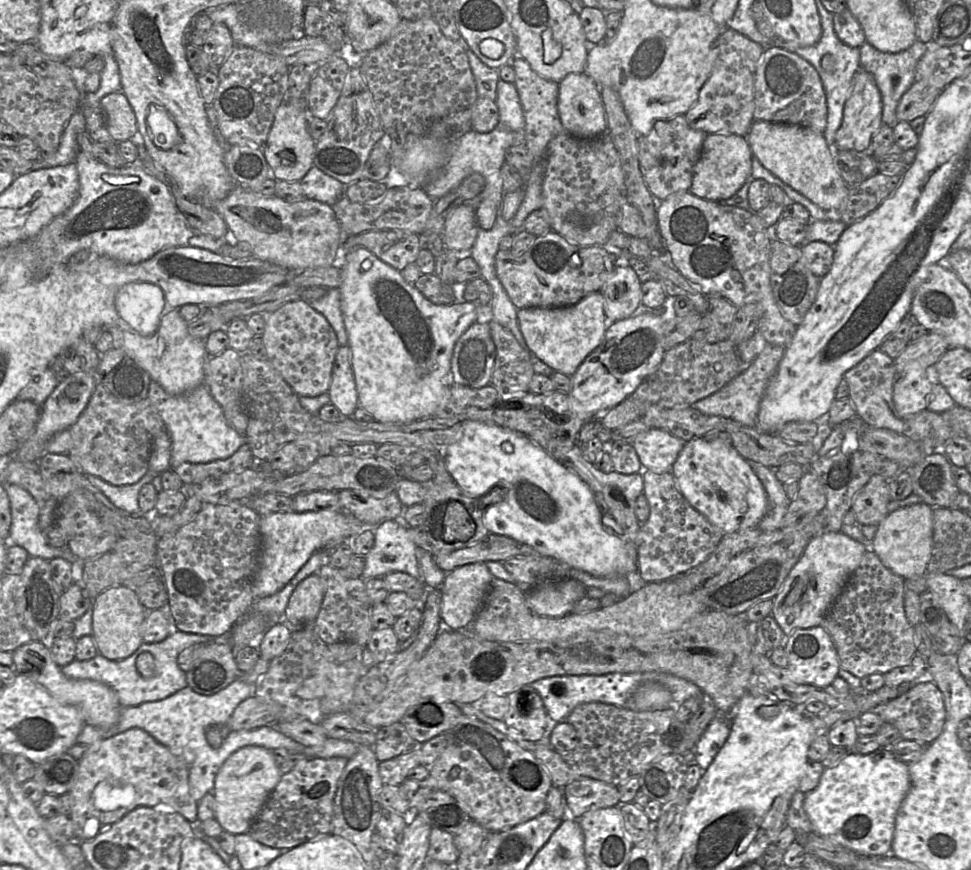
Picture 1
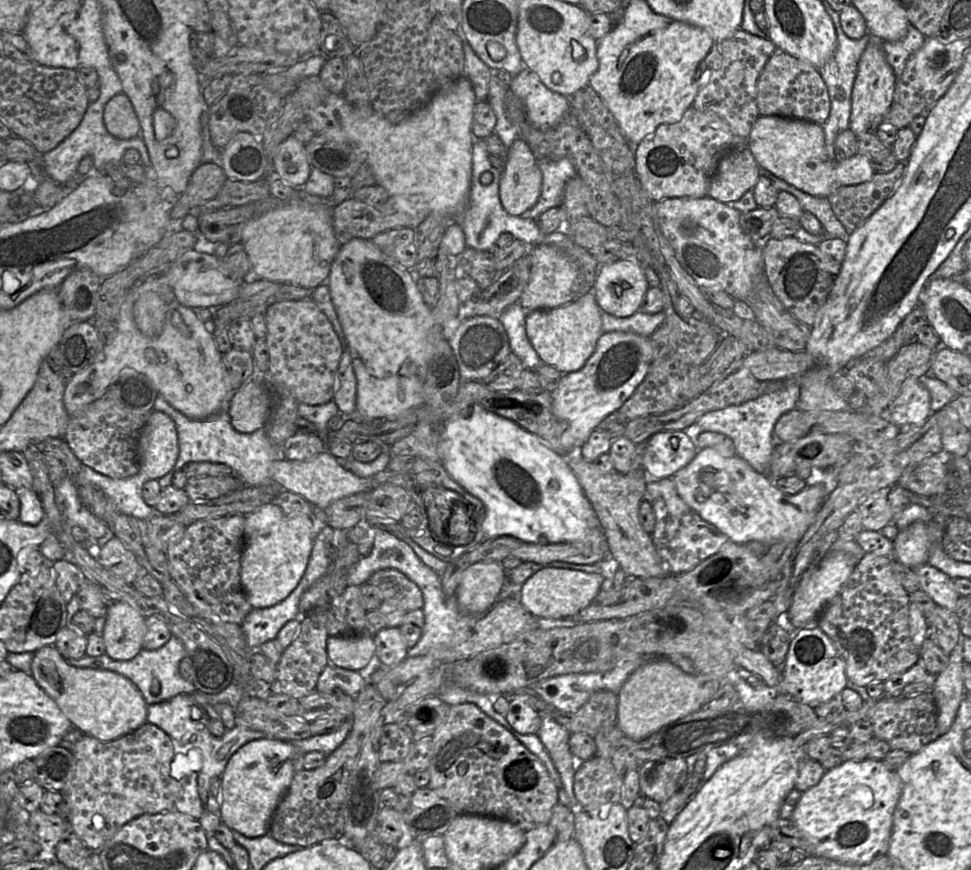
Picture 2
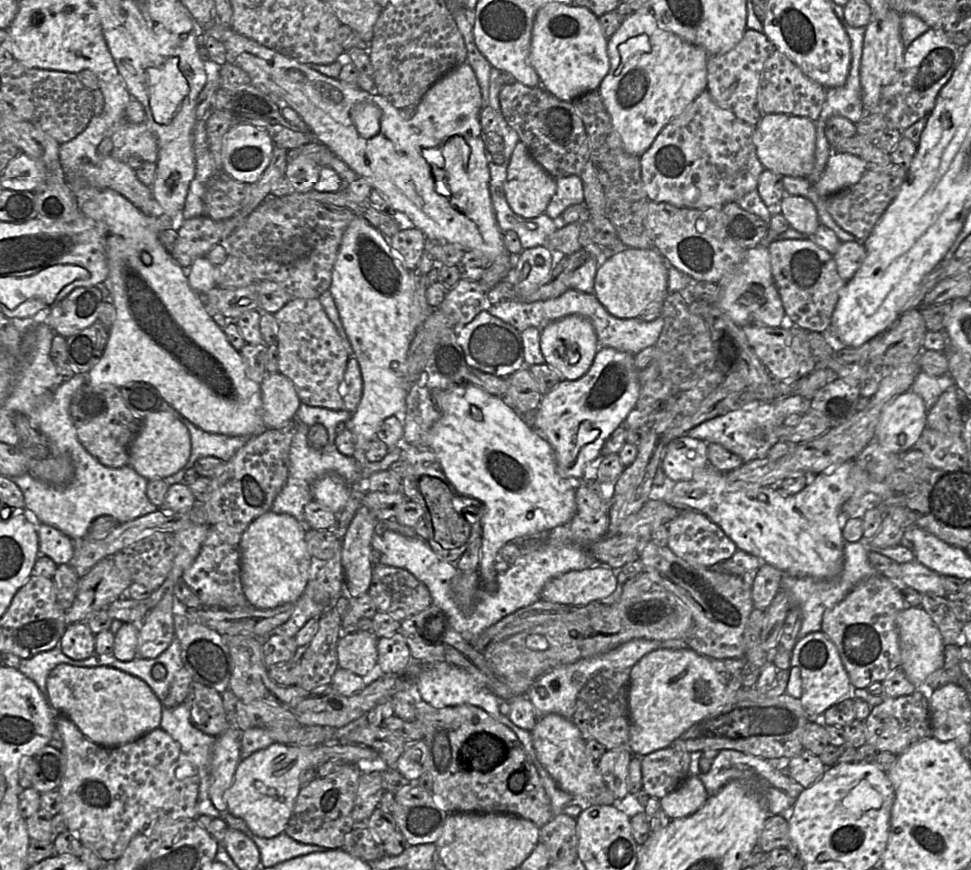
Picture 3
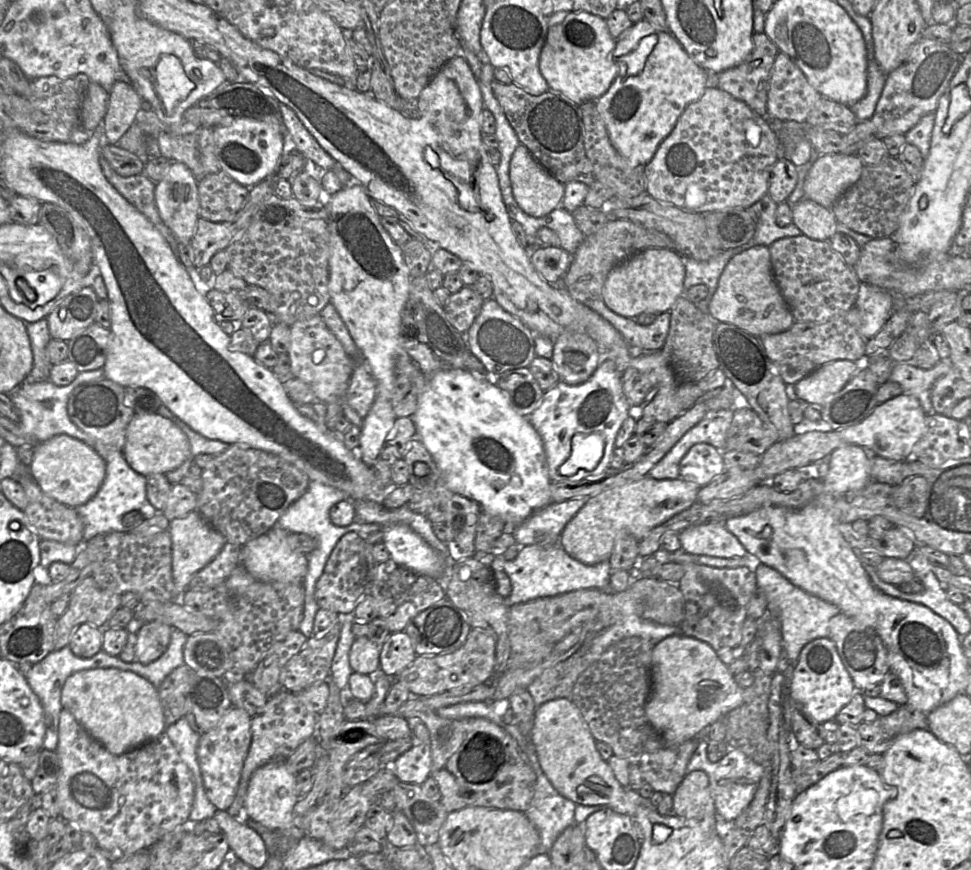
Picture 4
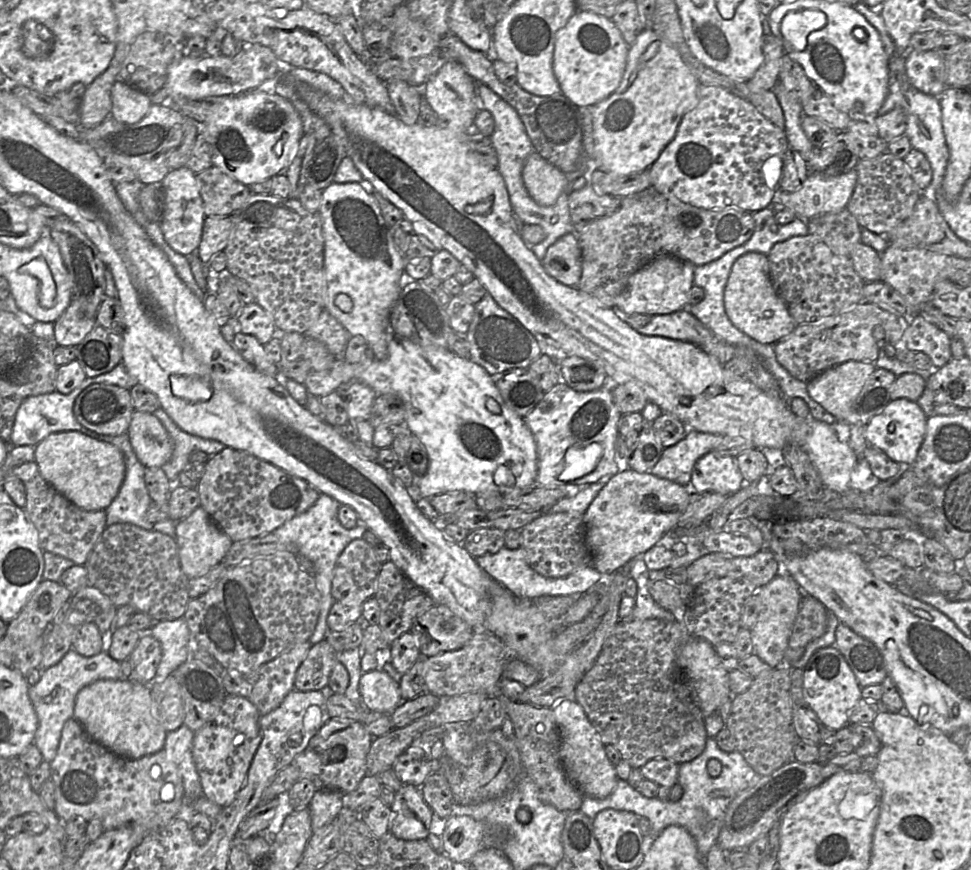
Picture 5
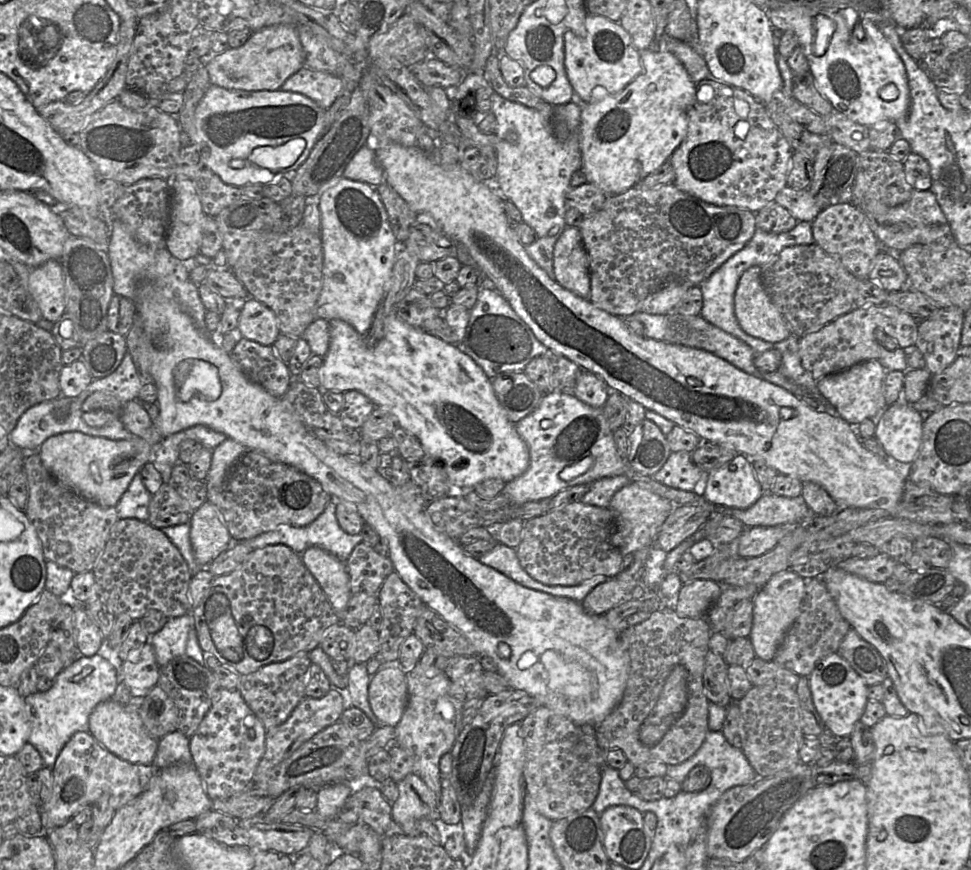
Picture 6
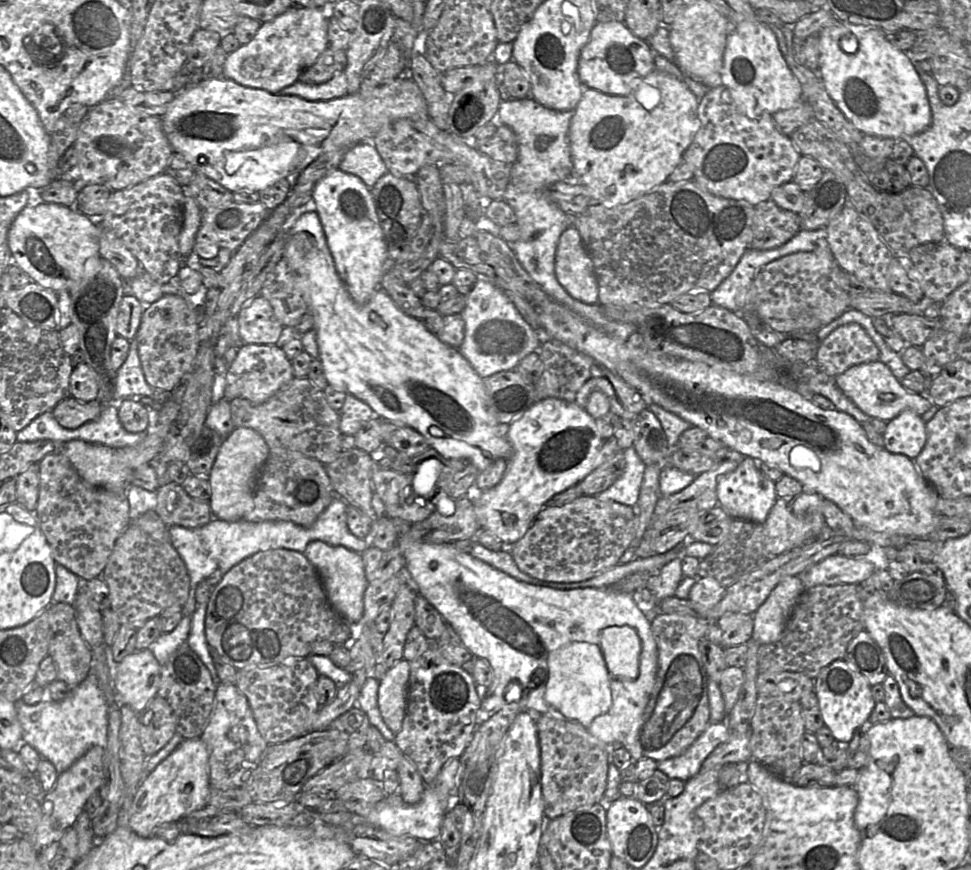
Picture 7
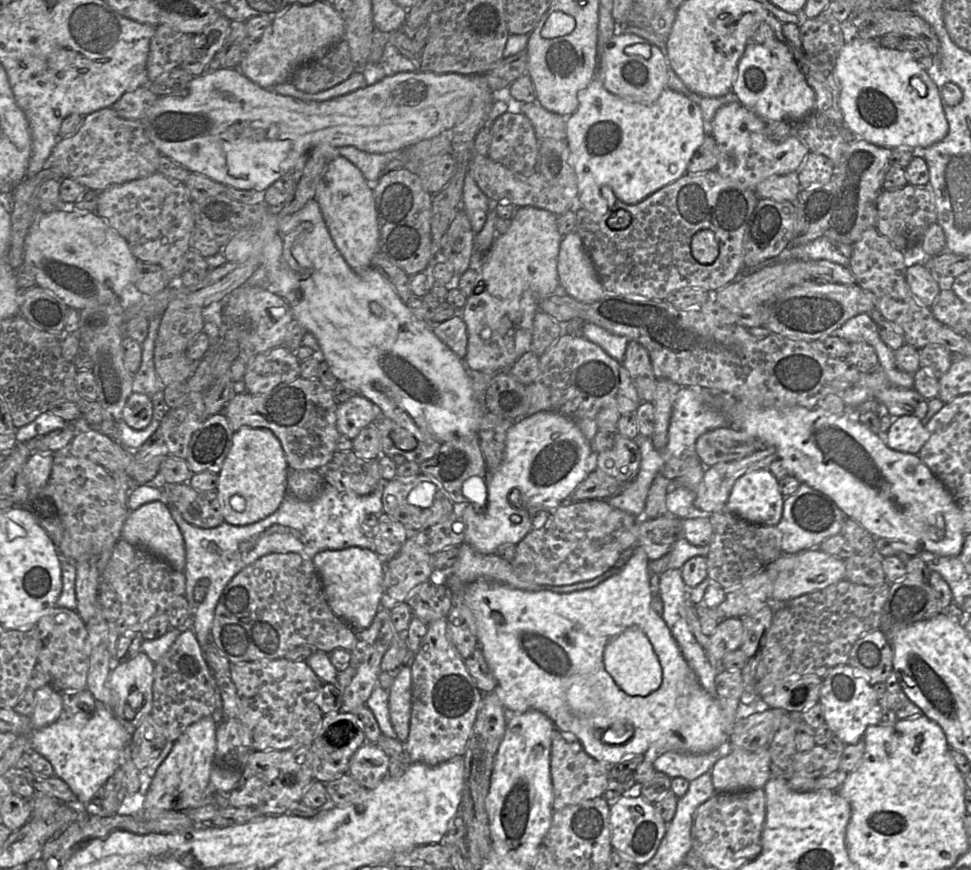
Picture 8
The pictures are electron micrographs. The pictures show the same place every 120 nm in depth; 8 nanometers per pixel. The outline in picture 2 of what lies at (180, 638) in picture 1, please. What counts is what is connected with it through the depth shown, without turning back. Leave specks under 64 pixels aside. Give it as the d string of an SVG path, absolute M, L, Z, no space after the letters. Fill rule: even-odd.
M171 636L169 641L157 650L142 649L133 659L128 661L117 661L103 654L98 657L85 655L80 659L69 659L68 664L78 668L101 669L116 672L131 680L141 692L145 702L148 705L168 701L180 694L192 694L195 692L195 686L192 682L184 680L179 673L179 664L186 656L185 648L182 642L175 636ZM157 679L160 683L160 692L153 695L150 691L152 681Z

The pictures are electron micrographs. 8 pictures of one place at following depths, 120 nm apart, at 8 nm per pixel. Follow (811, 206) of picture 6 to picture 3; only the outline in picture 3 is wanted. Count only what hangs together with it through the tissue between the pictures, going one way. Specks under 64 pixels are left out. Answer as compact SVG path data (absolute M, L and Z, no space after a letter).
M833 152L819 182L814 186L818 194L826 198L859 182L866 171L866 164L861 157Z

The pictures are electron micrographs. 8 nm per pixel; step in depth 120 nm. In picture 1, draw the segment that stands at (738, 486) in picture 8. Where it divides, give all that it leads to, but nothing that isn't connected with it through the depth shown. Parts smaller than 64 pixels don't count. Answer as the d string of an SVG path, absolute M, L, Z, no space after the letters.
M650 427L638 434L632 446L639 457L642 469L661 474L671 468L686 441L666 430Z

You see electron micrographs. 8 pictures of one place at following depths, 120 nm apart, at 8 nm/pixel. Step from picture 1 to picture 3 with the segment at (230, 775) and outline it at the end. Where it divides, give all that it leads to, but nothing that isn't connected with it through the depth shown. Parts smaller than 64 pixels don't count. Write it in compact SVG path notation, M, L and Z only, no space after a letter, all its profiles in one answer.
M273 743L247 758L241 759L235 771L231 787L225 792L227 812L245 821L251 832L261 838L273 838L285 831L301 789L300 775L308 768L317 768L329 760L342 760L347 763L379 763L377 752L364 745L348 743L319 744L299 746L295 744Z

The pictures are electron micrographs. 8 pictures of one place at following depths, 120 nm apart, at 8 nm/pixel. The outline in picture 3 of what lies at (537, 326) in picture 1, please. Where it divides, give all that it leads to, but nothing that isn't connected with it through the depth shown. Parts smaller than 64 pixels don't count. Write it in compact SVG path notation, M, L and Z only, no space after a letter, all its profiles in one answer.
M568 315L540 330L540 349L545 363L560 373L565 380L584 376L593 364L599 342L592 323L579 315Z

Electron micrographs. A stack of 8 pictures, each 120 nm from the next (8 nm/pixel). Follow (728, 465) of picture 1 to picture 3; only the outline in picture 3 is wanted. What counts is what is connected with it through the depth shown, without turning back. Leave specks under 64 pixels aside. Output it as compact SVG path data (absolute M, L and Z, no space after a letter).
M854 460L846 461L835 468L816 474L814 481L793 496L783 496L774 486L748 487L729 482L725 473L707 466L696 470L689 481L670 483L663 490L657 490L654 496L668 505L690 509L702 513L717 524L736 544L738 550L752 554L780 570L783 575L791 577L813 577L832 579L839 575L843 567L845 540L842 535L841 508L852 495L863 496L871 493L883 500L892 499L899 493L893 491L884 482L871 479L869 474L858 466Z

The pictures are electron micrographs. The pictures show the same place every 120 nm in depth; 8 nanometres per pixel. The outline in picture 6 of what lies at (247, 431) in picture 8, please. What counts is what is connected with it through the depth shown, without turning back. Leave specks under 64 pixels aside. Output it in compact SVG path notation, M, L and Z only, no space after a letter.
M229 437L219 444L213 450L211 467L205 479L207 487L219 489L235 463L246 451L242 444Z

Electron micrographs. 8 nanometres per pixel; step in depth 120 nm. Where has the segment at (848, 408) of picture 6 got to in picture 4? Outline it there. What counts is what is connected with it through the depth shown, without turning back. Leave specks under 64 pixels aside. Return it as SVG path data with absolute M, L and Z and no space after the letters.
M850 360L824 364L794 384L794 395L814 406L822 406L828 396L840 391L860 369L860 362Z

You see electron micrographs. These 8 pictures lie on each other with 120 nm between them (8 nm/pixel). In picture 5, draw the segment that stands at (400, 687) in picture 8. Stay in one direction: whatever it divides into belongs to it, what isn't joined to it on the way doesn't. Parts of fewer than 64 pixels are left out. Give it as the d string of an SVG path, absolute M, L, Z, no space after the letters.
M376 669L362 673L359 681L362 703L374 712L391 714L402 701L399 682Z

